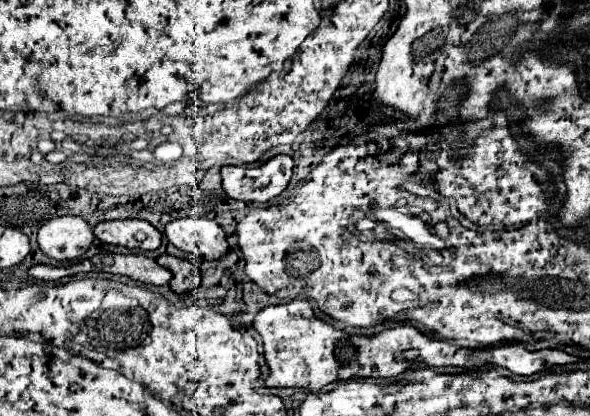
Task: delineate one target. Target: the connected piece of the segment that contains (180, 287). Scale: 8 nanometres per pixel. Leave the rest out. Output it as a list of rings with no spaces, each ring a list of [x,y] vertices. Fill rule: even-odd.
[[[160,255],[156,261],[172,273],[170,289],[174,293],[186,293],[186,291],[192,291],[194,287],[201,284],[202,273],[190,261],[178,259],[178,257],[172,257],[172,255]]]

